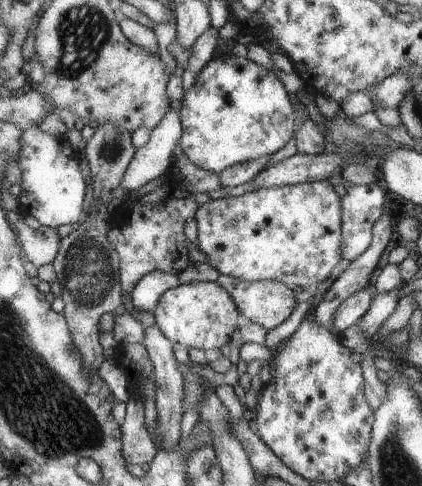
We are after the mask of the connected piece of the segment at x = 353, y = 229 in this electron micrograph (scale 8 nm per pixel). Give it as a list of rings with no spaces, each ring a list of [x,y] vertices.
[[[352,186],[341,199],[342,259],[352,262],[372,241],[372,226],[383,214],[386,192],[380,186]]]

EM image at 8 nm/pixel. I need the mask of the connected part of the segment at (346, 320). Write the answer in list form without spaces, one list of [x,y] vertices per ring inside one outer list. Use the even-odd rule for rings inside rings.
[[[366,286],[366,288],[354,292],[347,300],[344,300],[338,306],[338,310],[334,312],[334,324],[332,324],[334,333],[340,334],[356,325],[362,319],[362,316],[368,312],[373,296],[372,287]]]

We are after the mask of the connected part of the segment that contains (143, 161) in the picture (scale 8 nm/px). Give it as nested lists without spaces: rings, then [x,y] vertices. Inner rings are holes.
[[[170,108],[152,130],[148,143],[135,151],[121,186],[129,192],[135,191],[164,175],[182,132],[181,110]]]

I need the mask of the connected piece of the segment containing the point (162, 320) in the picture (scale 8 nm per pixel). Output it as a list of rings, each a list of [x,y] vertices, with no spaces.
[[[214,280],[182,284],[168,290],[156,304],[153,315],[156,319],[155,326],[167,340],[186,349],[198,348],[204,351],[215,348],[226,350],[232,335],[243,321],[228,292]]]

